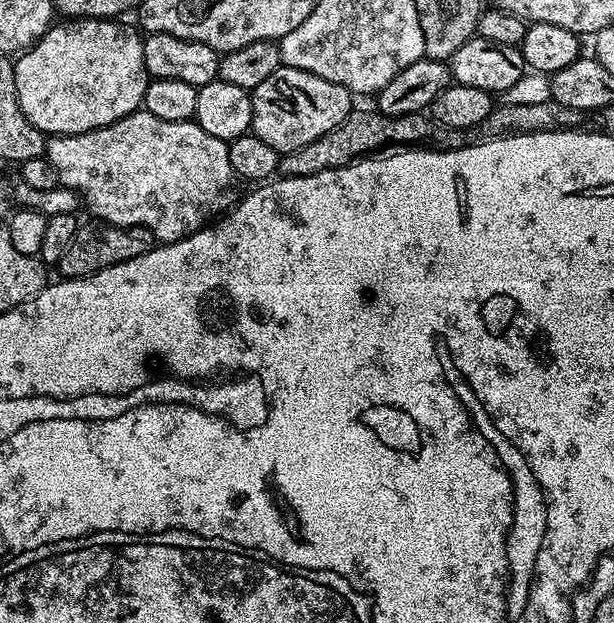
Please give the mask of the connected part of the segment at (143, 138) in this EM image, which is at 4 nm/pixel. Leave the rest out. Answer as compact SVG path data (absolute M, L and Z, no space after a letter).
M138 111L107 127L86 133L50 136L45 142L45 156L55 167L58 182L64 188L80 193L84 208L90 209L98 222L126 227L138 225L151 231L161 243L190 237L206 223L224 214L238 196L239 178L231 171L229 142L207 135L196 120L168 121Z

